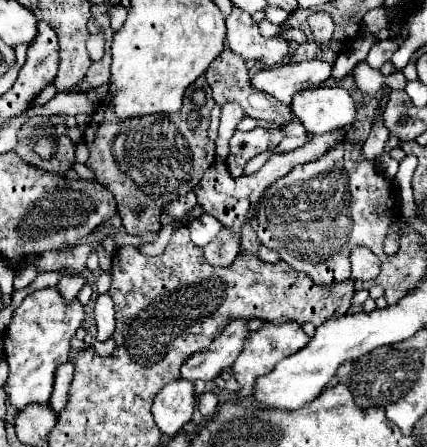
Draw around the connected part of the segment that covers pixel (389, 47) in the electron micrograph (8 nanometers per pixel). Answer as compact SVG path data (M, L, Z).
M385 39L377 45L373 45L369 49L369 55L367 55L367 63L373 67L373 69L379 69L385 61L391 59L391 55L397 51L397 43L391 41L391 39Z

